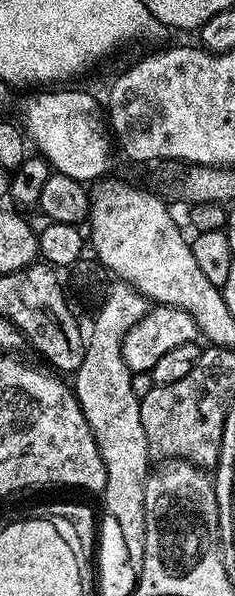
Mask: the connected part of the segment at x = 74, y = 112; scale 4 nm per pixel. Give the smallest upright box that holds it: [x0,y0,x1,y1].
[23,90,113,183]

